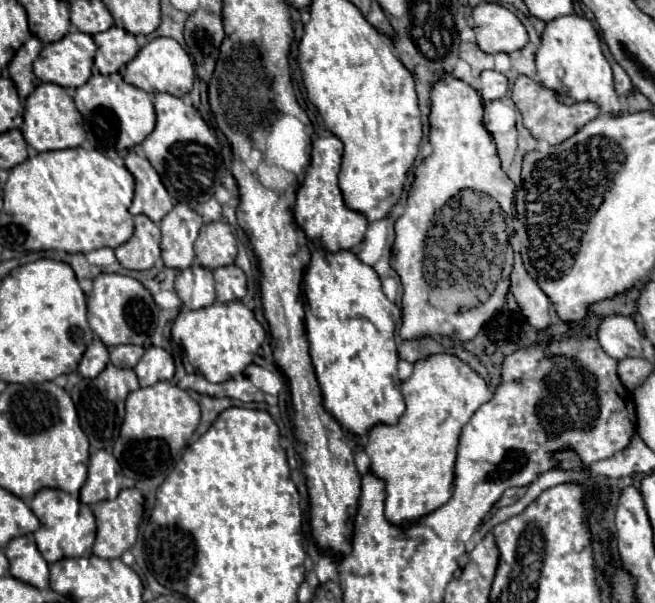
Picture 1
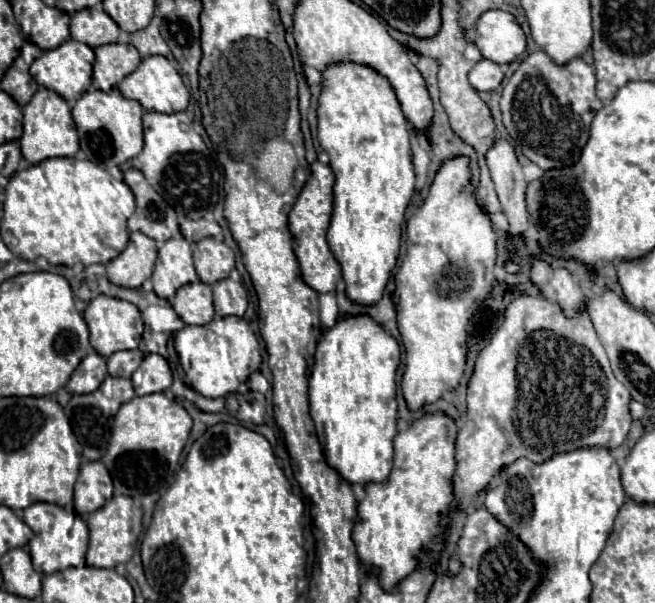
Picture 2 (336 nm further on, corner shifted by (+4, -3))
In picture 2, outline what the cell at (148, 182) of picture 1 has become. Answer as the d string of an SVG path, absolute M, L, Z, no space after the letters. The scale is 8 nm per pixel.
M126 170L124 182L136 196L136 212L128 218L128 230L140 230L156 242L166 242L178 230L176 212L148 184L140 170Z

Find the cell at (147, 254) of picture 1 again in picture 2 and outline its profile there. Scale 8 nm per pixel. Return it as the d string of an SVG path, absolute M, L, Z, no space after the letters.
M130 232L126 250L108 262L110 282L124 288L140 288L152 276L156 262L156 242L142 232Z

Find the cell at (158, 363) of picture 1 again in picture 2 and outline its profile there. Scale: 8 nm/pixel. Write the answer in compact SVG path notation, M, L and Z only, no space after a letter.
M146 354L140 368L132 374L132 384L138 396L164 392L172 386L172 372L160 354Z

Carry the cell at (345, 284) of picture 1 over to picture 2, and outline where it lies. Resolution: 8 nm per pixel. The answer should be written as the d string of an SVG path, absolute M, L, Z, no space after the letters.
M370 314L344 316L332 328L326 328L316 344L314 366L310 374L310 416L322 444L326 462L350 484L384 482L392 470L392 440L398 432L396 418L396 368L400 364L400 344Z

